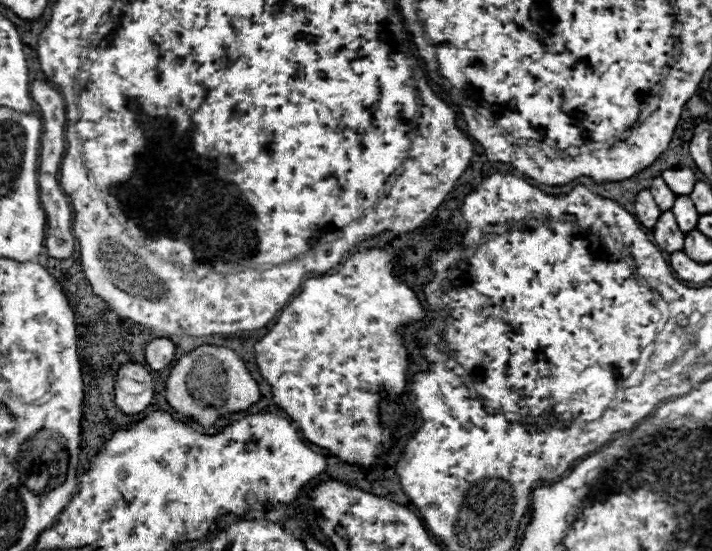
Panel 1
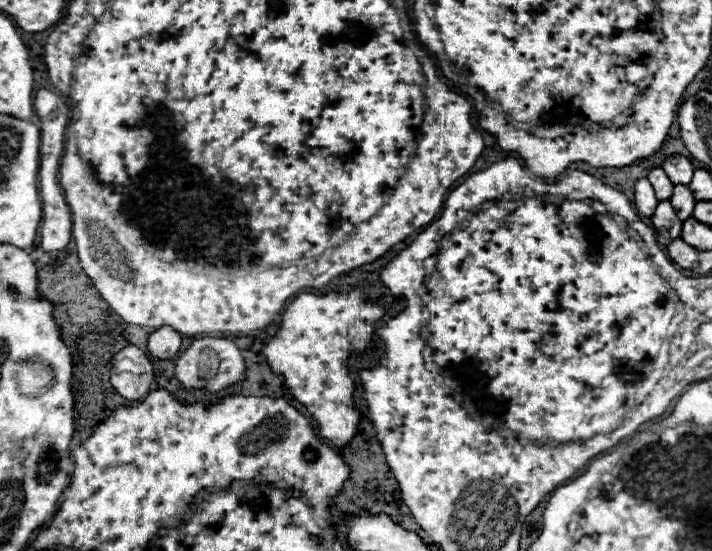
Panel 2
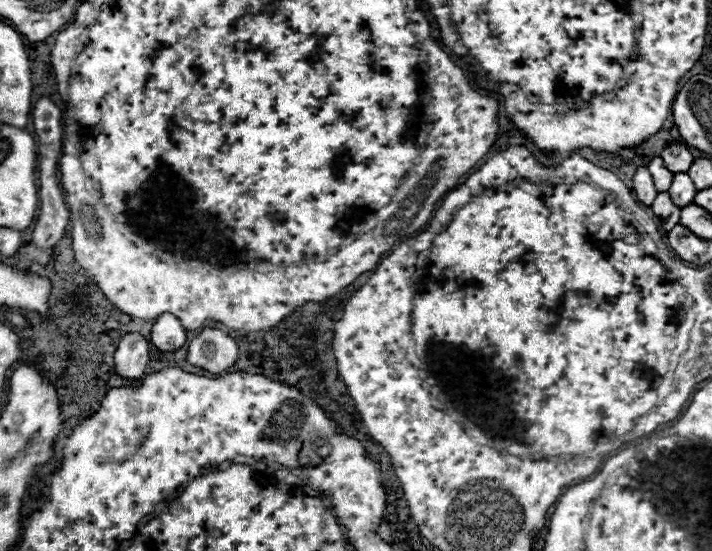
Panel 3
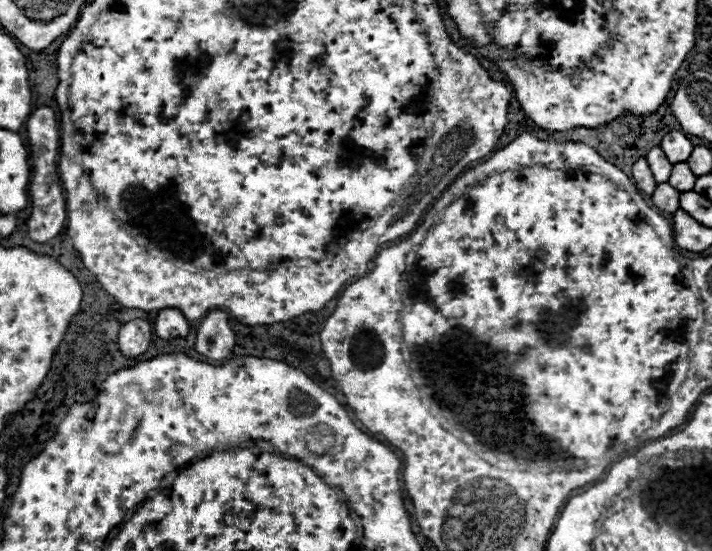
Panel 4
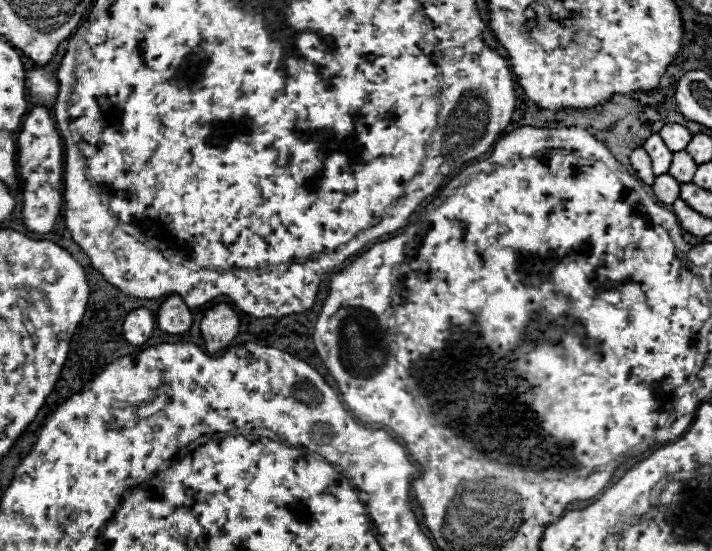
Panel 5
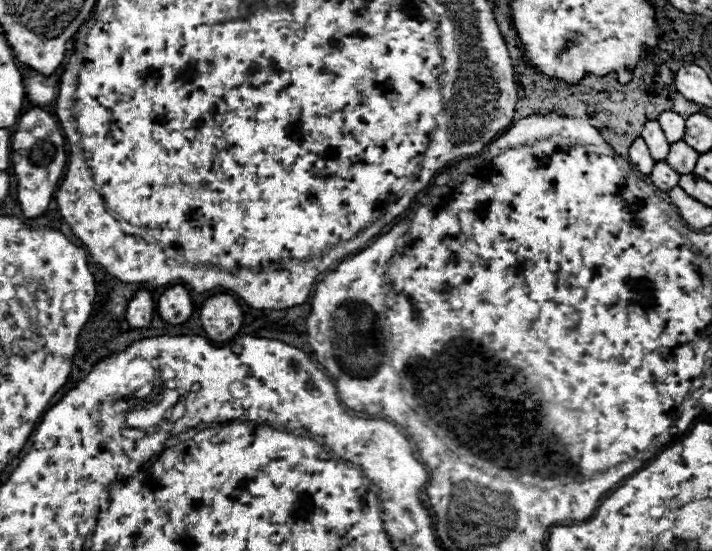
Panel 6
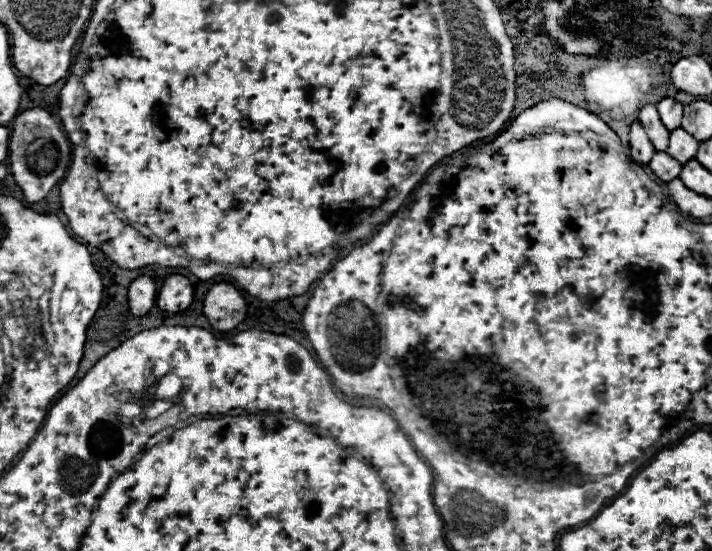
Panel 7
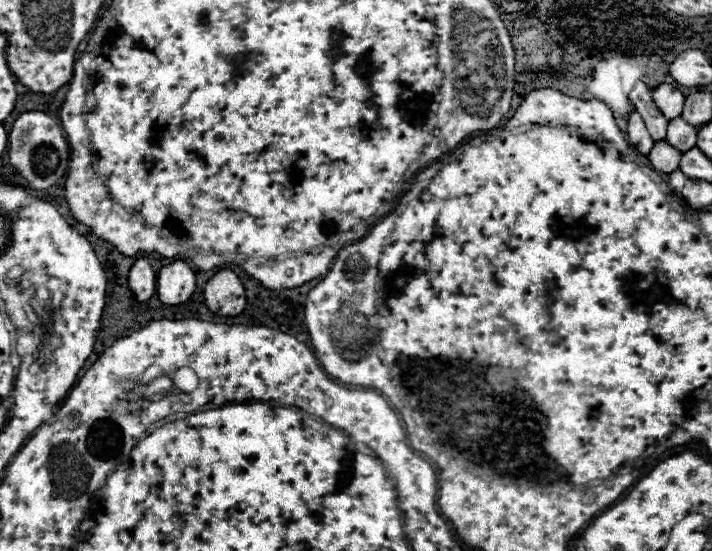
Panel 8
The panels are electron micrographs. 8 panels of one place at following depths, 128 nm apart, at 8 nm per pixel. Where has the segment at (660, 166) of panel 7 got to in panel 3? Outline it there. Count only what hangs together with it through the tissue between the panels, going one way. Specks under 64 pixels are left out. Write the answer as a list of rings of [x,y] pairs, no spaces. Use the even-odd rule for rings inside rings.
[[[658,192],[656,200],[652,202],[652,212],[662,220],[664,232],[670,232],[680,222],[680,208],[672,202],[668,192]]]

